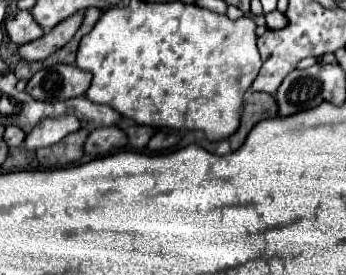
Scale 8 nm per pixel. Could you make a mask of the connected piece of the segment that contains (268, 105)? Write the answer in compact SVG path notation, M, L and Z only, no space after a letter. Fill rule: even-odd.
M251 92L247 102L245 102L245 108L243 108L243 116L241 116L241 126L239 130L229 138L231 142L231 150L237 150L247 134L251 132L251 128L265 120L265 118L273 118L277 116L277 104L275 104L275 98L271 94L263 94L263 92Z

